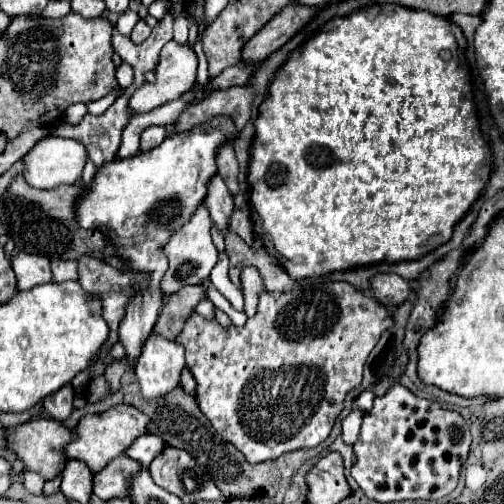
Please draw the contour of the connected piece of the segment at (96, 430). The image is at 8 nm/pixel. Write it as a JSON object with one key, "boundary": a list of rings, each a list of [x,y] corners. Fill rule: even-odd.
{"boundary":[[[118,405],[98,415],[84,415],[78,425],[72,429],[74,437],[64,447],[64,455],[68,459],[80,459],[84,461],[92,471],[98,471],[98,467],[104,467],[110,459],[124,455],[126,447],[142,433],[146,433],[146,415],[130,405]]]}

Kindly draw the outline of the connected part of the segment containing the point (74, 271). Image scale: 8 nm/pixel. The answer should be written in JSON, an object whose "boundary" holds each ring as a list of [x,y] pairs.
{"boundary":[[[54,259],[52,261],[52,275],[56,283],[68,281],[68,279],[78,279],[78,267],[76,261],[62,261],[62,259]]]}

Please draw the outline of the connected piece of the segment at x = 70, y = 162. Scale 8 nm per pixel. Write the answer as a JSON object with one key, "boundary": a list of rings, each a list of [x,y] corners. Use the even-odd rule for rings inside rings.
{"boundary":[[[44,137],[40,139],[26,155],[24,155],[24,179],[32,187],[50,189],[58,187],[62,183],[74,185],[82,177],[82,167],[86,163],[86,149],[82,149],[82,143],[74,139],[62,139],[62,137]]]}

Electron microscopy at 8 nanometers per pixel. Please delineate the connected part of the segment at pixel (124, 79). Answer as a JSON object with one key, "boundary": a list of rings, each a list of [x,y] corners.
{"boundary":[[[123,62],[116,69],[115,77],[116,77],[118,84],[122,88],[126,88],[126,87],[130,86],[133,82],[133,69],[132,69],[132,67],[129,64]]]}

